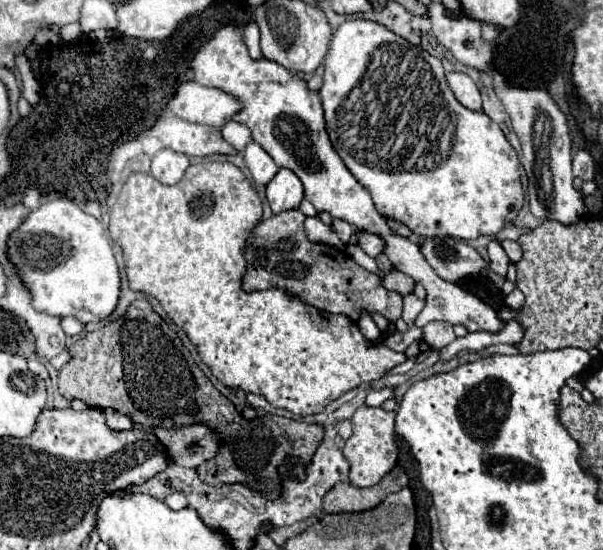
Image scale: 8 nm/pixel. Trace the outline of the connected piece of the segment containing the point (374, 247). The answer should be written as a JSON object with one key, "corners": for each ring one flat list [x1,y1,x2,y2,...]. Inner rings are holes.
{"corners":[[356,232,358,246,368,254,368,256,378,256,384,250,384,240,376,234,370,232]]}

